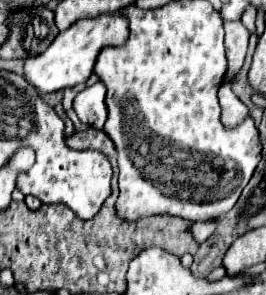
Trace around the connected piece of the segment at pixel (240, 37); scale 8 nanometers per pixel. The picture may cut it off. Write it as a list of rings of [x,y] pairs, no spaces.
[[[232,22],[230,26],[226,26],[226,56],[228,56],[226,78],[228,80],[244,64],[244,56],[246,56],[246,48],[248,48],[248,38],[250,38],[250,34],[242,26],[242,22]]]

